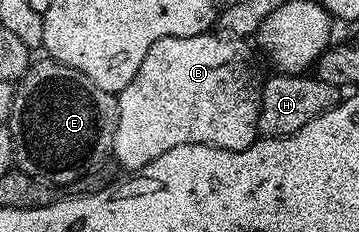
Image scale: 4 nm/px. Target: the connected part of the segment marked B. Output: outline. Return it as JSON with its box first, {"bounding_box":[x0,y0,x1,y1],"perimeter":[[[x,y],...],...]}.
{"bounding_box":[111,31,261,171],"perimeter":[[[217,31],[200,33],[190,37],[164,37],[156,41],[151,47],[151,51],[147,51],[147,55],[143,55],[143,63],[139,63],[139,71],[135,71],[135,79],[131,79],[131,83],[127,83],[127,87],[123,87],[123,91],[116,94],[119,119],[111,150],[112,156],[114,158],[117,156],[115,158],[116,164],[122,170],[136,171],[147,167],[147,163],[159,159],[159,155],[165,154],[166,151],[171,151],[171,147],[183,147],[184,145],[213,145],[217,149],[230,149],[231,151],[243,151],[247,147],[251,147],[259,137],[257,120],[261,106],[261,91],[259,80],[257,81],[257,73],[253,70],[253,53],[249,50],[249,44],[248,40],[222,35]]]}

